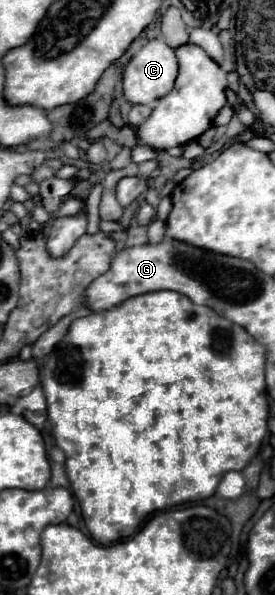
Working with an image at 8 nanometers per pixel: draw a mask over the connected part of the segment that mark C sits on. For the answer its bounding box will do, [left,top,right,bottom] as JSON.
[123,39,177,105]

